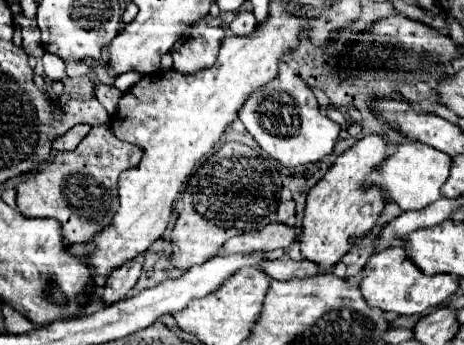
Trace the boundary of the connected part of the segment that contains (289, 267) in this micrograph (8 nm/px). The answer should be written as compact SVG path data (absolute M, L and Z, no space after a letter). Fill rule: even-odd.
M286 254L276 258L276 260L268 260L264 262L264 272L274 278L274 280L292 280L292 278L308 278L308 276L316 276L320 272L320 266L316 262L310 260L292 260Z

